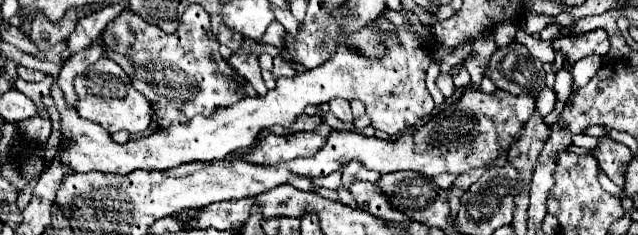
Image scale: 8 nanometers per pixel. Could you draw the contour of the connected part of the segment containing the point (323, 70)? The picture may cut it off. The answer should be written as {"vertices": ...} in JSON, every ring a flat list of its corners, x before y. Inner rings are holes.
{"vertices":[[383,18,375,20,375,26,381,30,389,30,397,34,399,44,389,42,389,54,381,60,367,60,359,54,359,50,341,46,337,48,335,56,329,58,325,64,305,70,295,78,277,78,275,90,269,90,265,96,245,96,237,104,223,108,217,116,205,118,195,116,189,124,171,124,165,130,159,130,147,138,129,140,125,144,115,144,111,134,105,132,101,126,81,120,77,112,69,110,61,90,57,84,51,88,51,96,55,98,61,114,61,132,69,138,69,148,63,152,61,160,69,164,77,172,111,172,111,174,129,174,133,170,169,170,193,160,223,160,233,150,249,148,257,134,273,124,291,126,291,122,303,114,307,106,319,106,333,98,343,100,361,100,367,108,367,116,371,118,371,126,381,130,389,136,399,134,407,128,413,128,419,118,431,114,433,98,425,86,425,72,435,62,429,46,421,42,413,30,407,28,393,28]]}

